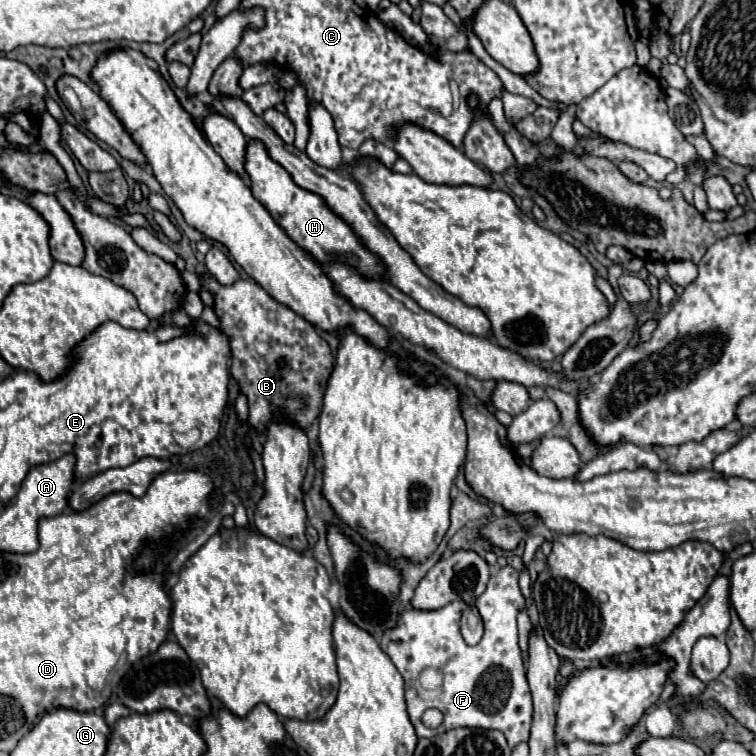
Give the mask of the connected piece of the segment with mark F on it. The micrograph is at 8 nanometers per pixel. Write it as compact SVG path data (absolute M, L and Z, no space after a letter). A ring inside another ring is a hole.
M510 565L502 567L490 577L486 591L476 599L476 609L484 621L484 637L476 647L466 645L460 635L460 617L464 609L464 601L452 601L434 611L402 611L396 629L388 629L388 633L382 635L382 651L404 677L408 717L418 737L434 737L456 727L498 729L506 735L508 745L516 747L518 743L528 741L532 723L532 697L524 675L516 627L518 613L526 609L524 595L518 587L518 571ZM430 667L438 669L442 675L442 687L436 689L434 695L432 691L418 687L420 673ZM502 669L508 673L502 673ZM428 707L434 707L444 715L442 725L436 729L422 725L422 713Z

